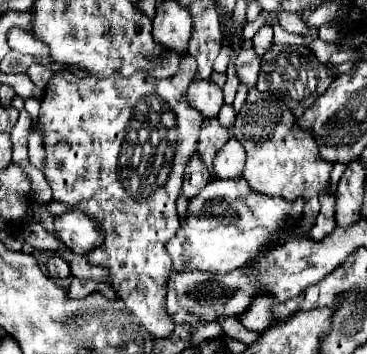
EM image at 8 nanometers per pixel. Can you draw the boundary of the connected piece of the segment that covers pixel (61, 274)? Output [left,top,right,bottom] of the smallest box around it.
[47,256,71,278]

